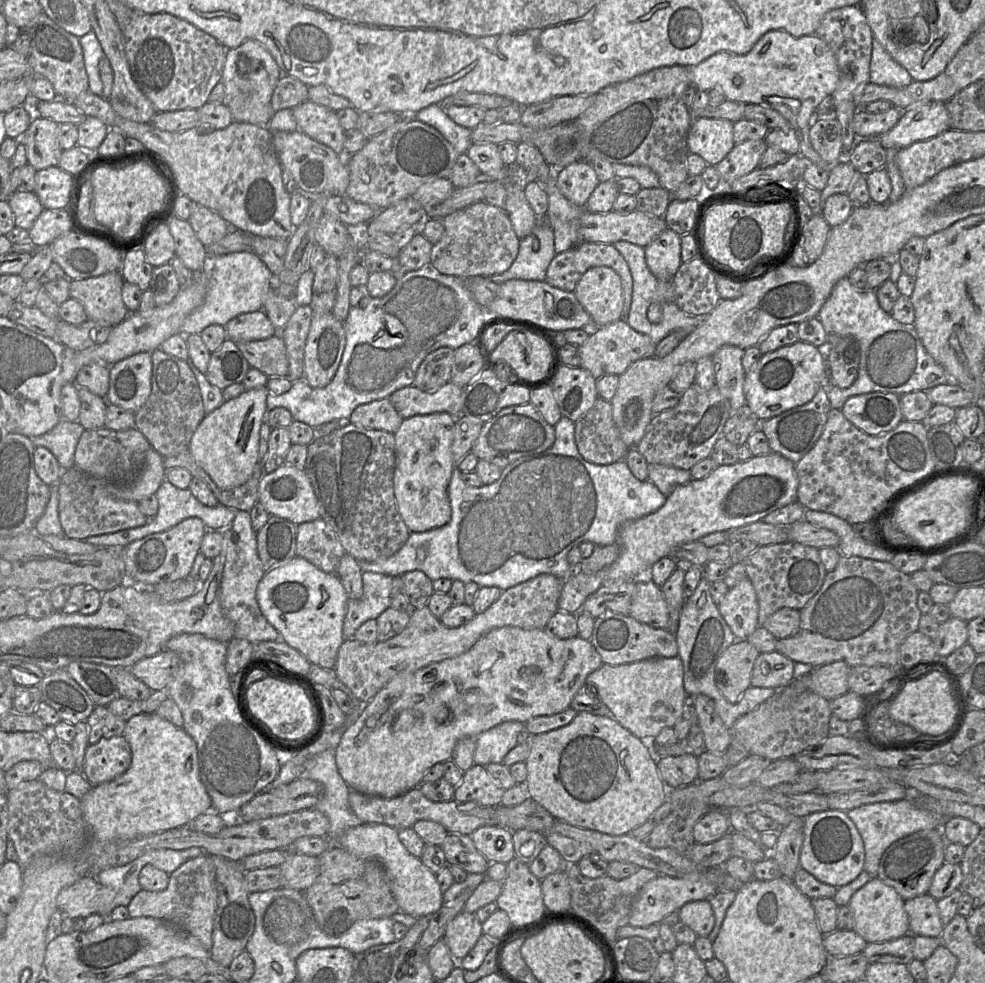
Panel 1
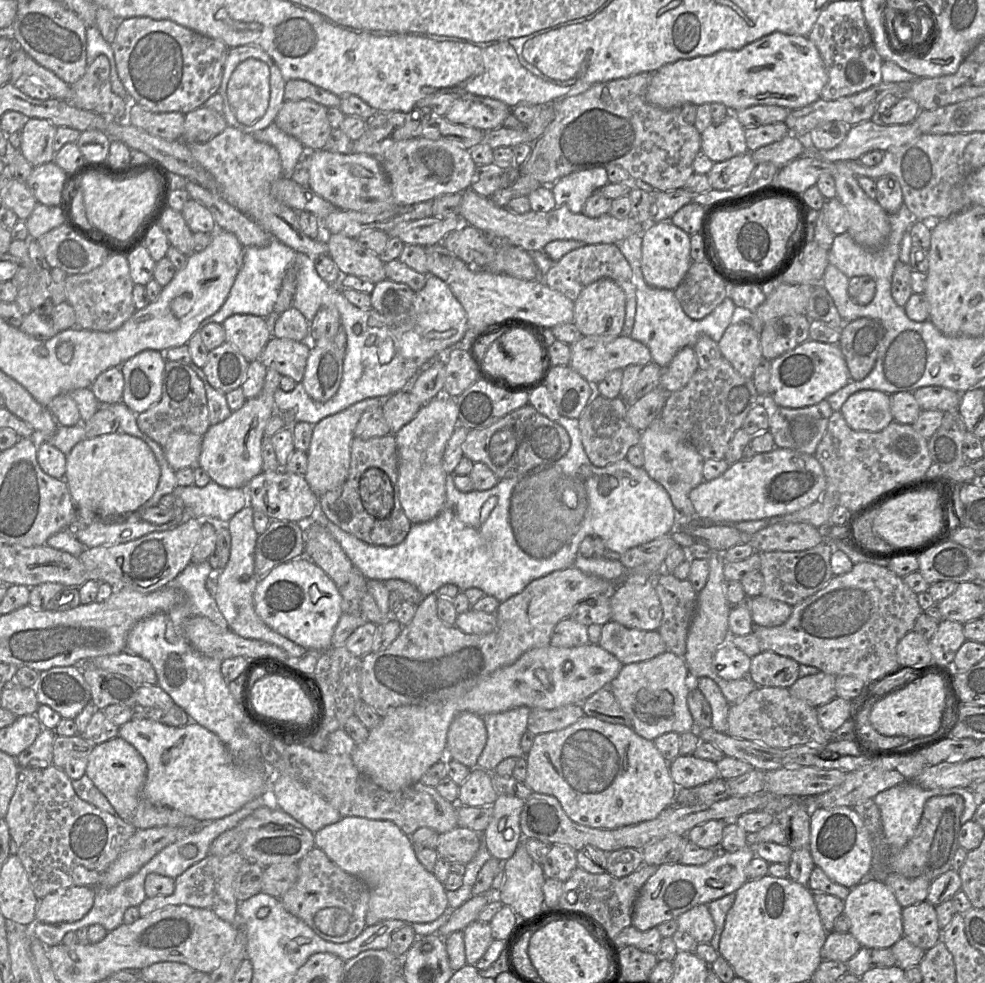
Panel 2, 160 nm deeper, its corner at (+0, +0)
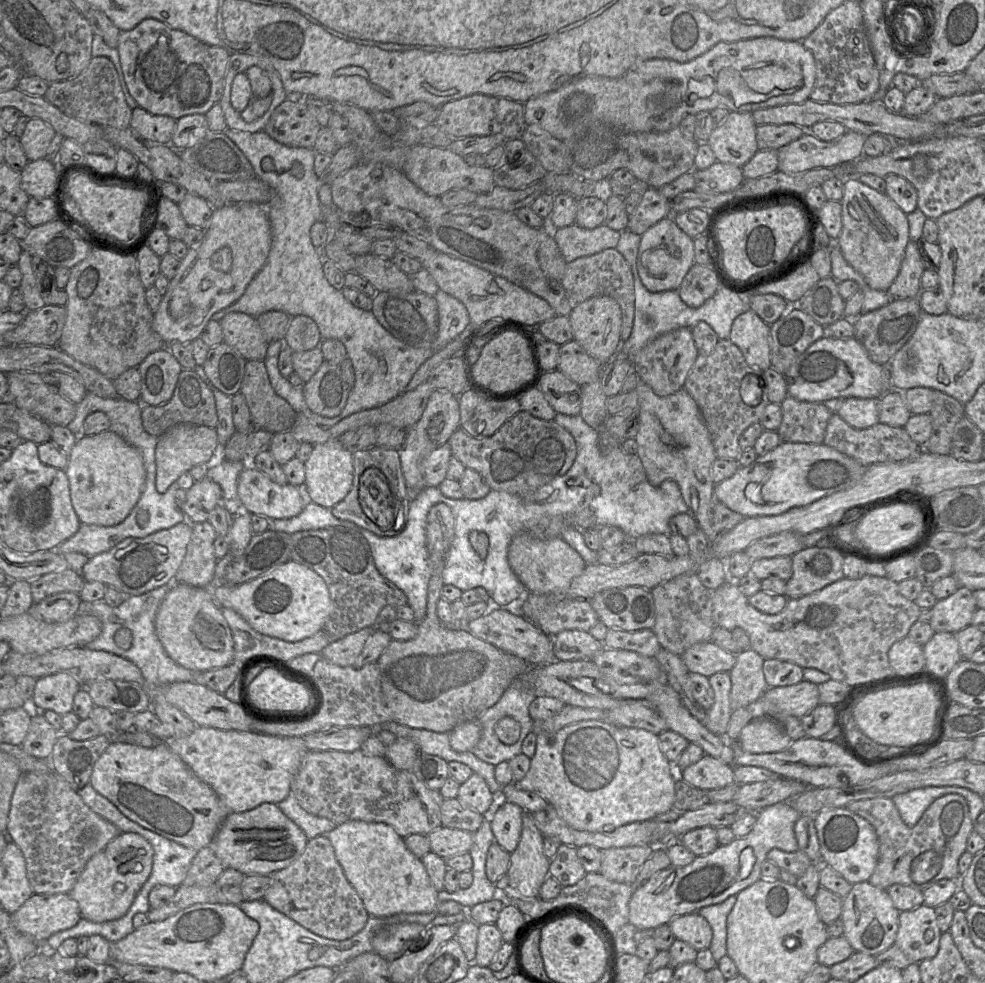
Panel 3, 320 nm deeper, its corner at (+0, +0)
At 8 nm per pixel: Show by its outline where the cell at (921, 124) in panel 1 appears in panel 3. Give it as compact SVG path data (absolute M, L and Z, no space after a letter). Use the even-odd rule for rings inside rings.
M809 131L778 150L778 171L800 173L816 168L852 163L863 155L866 135L846 131L832 141L822 141Z

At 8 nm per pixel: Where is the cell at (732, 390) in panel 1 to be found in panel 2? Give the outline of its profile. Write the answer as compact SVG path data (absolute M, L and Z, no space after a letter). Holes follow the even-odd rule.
M733 321L718 342L718 348L733 368L745 378L751 379L763 357L759 333L745 321Z

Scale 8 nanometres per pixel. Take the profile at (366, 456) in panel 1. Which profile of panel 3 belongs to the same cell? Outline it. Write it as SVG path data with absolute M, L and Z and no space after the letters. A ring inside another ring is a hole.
M373 446L353 454L353 483L345 498L331 508L332 514L381 537L399 535L408 521L411 498L402 473L398 449Z

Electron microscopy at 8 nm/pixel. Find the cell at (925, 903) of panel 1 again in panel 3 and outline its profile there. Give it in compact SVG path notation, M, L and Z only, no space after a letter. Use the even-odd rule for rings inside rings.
M923 904L915 909L900 912L894 944L912 963L919 963L937 954L941 934L935 908Z

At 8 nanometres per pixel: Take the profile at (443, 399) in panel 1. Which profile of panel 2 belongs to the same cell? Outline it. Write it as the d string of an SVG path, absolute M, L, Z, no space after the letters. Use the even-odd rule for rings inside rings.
M399 391L389 396L382 410L390 434L395 435L404 425L409 423L421 406L412 400L410 392Z

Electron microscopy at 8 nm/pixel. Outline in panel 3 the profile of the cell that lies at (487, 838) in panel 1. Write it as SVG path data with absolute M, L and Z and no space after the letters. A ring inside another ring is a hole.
M500 800L488 815L494 841L509 853L512 853L519 843L523 815L524 811L518 805Z

